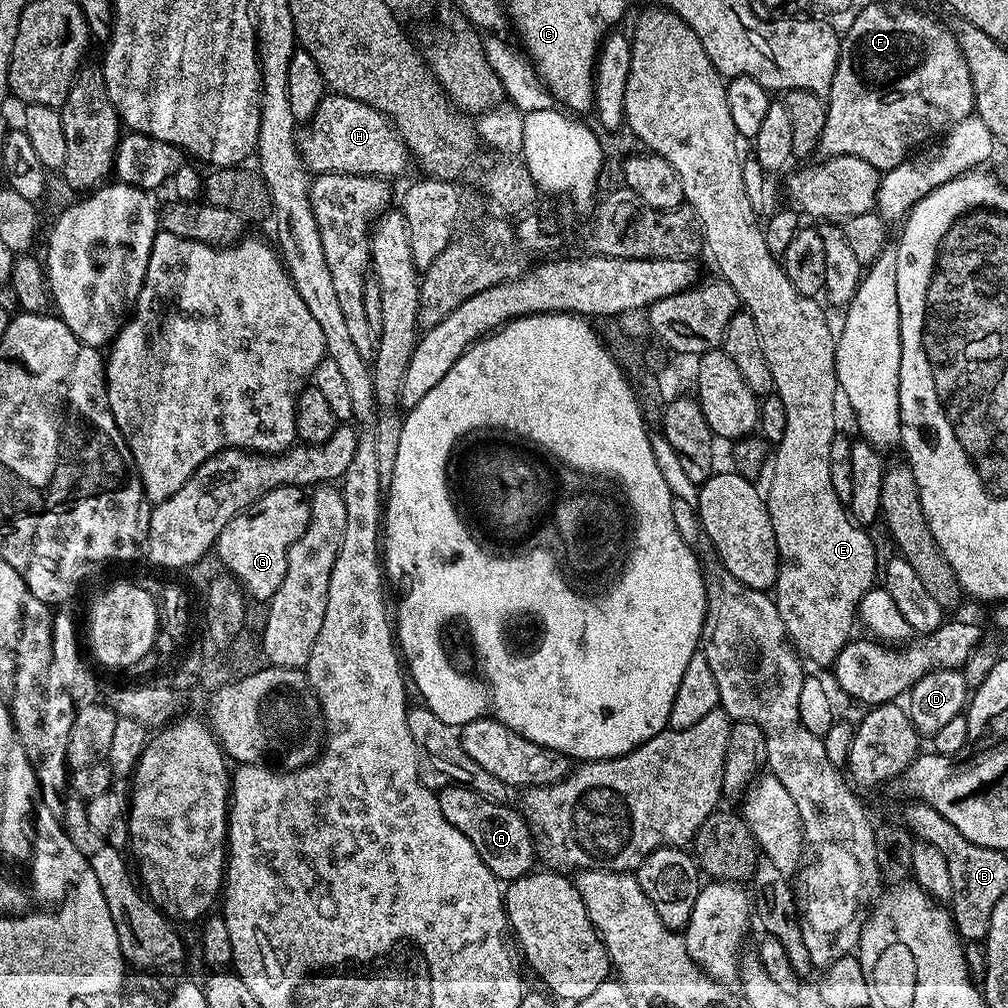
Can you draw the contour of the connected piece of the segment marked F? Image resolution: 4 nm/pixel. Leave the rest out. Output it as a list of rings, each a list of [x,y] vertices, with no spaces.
[[[868,4],[853,18],[848,33],[843,33],[840,41],[838,66],[834,70],[834,82],[828,91],[826,103],[828,113],[826,114],[826,126],[823,127],[822,138],[820,139],[819,155],[822,154],[821,157],[824,158],[853,156],[862,162],[870,162],[870,166],[880,169],[881,173],[888,172],[892,167],[898,166],[899,163],[911,156],[921,146],[927,145],[933,138],[944,136],[956,123],[973,115],[976,107],[972,75],[960,49],[960,43],[956,40],[955,31],[951,27],[948,29],[942,21],[935,20],[928,12],[919,12],[916,8],[903,8],[900,4]]]

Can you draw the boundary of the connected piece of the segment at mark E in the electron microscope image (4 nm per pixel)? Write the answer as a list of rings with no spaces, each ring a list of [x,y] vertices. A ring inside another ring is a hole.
[[[657,6],[657,8],[646,9],[637,18],[636,29],[630,32],[630,39],[632,57],[630,58],[629,77],[626,81],[624,112],[626,124],[637,135],[641,145],[649,153],[666,157],[670,162],[670,166],[674,166],[674,170],[678,170],[678,178],[682,182],[682,190],[684,191],[687,207],[693,208],[696,212],[696,219],[700,222],[703,243],[706,245],[706,248],[712,251],[712,260],[716,263],[717,270],[720,271],[717,273],[730,286],[734,286],[741,305],[751,314],[758,326],[758,338],[762,338],[762,354],[766,354],[766,363],[770,366],[774,395],[782,398],[782,406],[786,406],[786,434],[782,438],[782,442],[775,445],[776,461],[772,464],[772,481],[768,484],[768,492],[766,488],[768,513],[770,514],[770,522],[774,526],[774,538],[776,539],[776,545],[780,551],[780,559],[782,561],[780,573],[776,579],[774,599],[778,606],[778,614],[782,614],[782,622],[786,626],[789,641],[794,645],[795,651],[805,661],[813,660],[816,664],[830,666],[838,658],[840,651],[847,646],[850,637],[853,635],[852,623],[854,625],[857,623],[860,600],[872,589],[878,580],[876,548],[872,545],[871,538],[864,533],[867,531],[853,521],[847,507],[838,498],[838,494],[834,494],[834,482],[830,482],[830,442],[834,442],[834,438],[838,435],[838,428],[836,428],[836,396],[838,398],[838,387],[835,372],[837,337],[834,335],[834,328],[832,332],[831,326],[828,325],[828,316],[824,313],[825,305],[823,303],[820,305],[821,301],[819,299],[811,296],[803,296],[795,288],[790,282],[790,278],[784,272],[783,263],[777,257],[773,256],[771,250],[766,246],[763,227],[759,223],[756,225],[756,219],[758,219],[756,207],[752,205],[750,198],[746,198],[746,186],[742,186],[742,170],[744,169],[744,165],[742,163],[742,155],[740,156],[739,150],[736,149],[738,137],[736,127],[734,126],[734,118],[730,118],[730,105],[726,103],[728,85],[725,77],[721,76],[719,70],[714,66],[714,62],[710,62],[710,54],[706,54],[702,42],[698,42],[698,34],[694,34],[691,26],[678,14],[674,14],[669,8]]]

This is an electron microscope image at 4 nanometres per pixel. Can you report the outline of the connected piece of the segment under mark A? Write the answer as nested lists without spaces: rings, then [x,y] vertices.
[[[449,783],[444,787],[448,788],[439,789],[438,792],[438,806],[442,806],[442,815],[445,816],[446,822],[450,822],[450,826],[454,826],[454,830],[458,830],[462,834],[466,834],[466,838],[470,838],[470,846],[474,846],[474,850],[482,858],[482,862],[495,874],[497,880],[514,882],[518,877],[528,875],[537,867],[538,849],[533,841],[532,832],[515,807],[508,808],[507,803],[490,802],[485,796],[464,784]]]

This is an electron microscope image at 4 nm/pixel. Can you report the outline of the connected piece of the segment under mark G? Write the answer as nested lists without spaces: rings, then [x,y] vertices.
[[[300,486],[275,488],[244,509],[222,530],[216,540],[215,555],[220,555],[224,568],[236,579],[254,601],[267,602],[282,586],[288,569],[288,551],[302,536],[310,522],[309,497]]]

